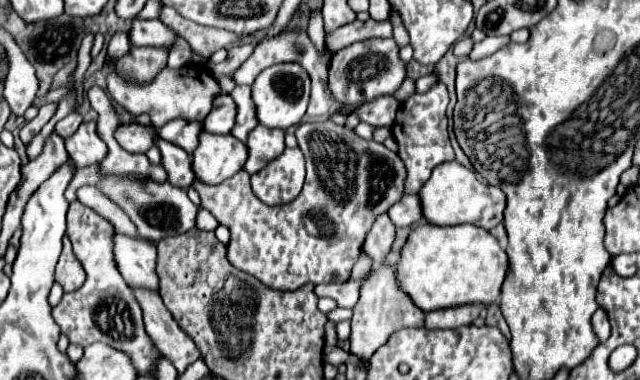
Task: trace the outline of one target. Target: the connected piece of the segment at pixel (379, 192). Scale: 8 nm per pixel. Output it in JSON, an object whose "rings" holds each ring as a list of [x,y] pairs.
{"rings":[[[333,121],[301,123],[295,131],[295,137],[307,161],[307,179],[303,191],[291,203],[269,207],[259,201],[249,189],[249,173],[245,169],[221,185],[205,185],[201,181],[193,181],[193,189],[201,197],[201,207],[205,207],[221,225],[229,227],[231,231],[227,245],[229,263],[253,275],[263,285],[281,291],[293,291],[307,283],[319,285],[331,281],[347,281],[375,217],[385,213],[403,197],[407,175],[405,165],[395,151],[389,151],[385,145],[369,147],[369,141],[361,139],[353,131],[345,131]]]}

